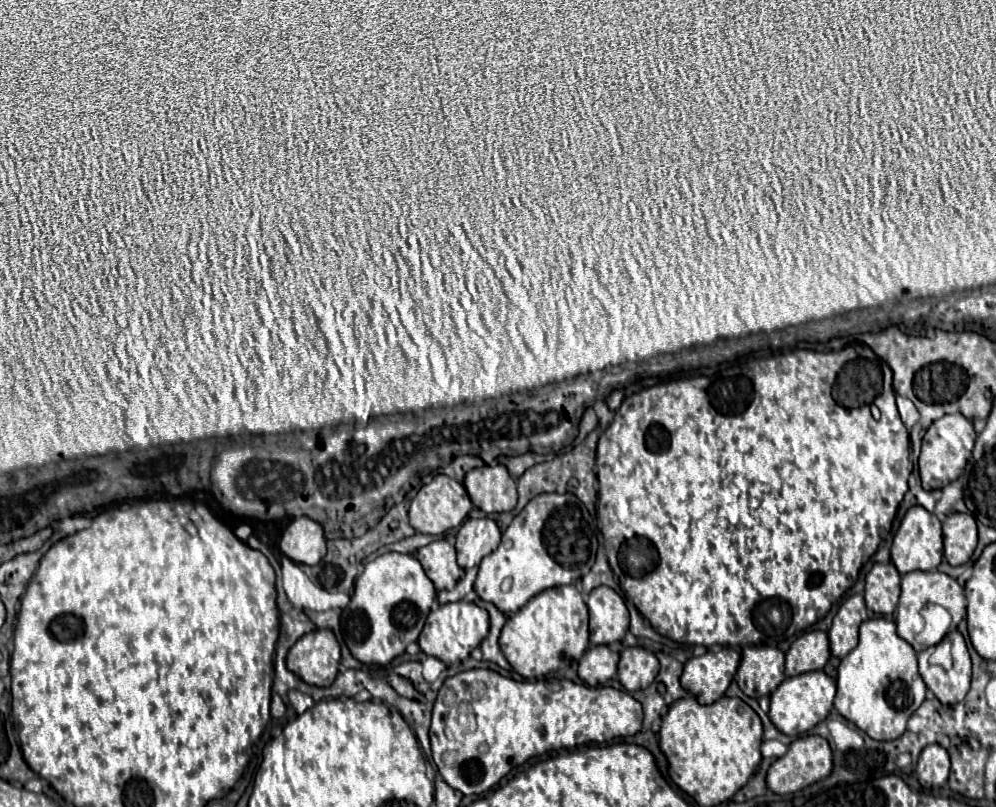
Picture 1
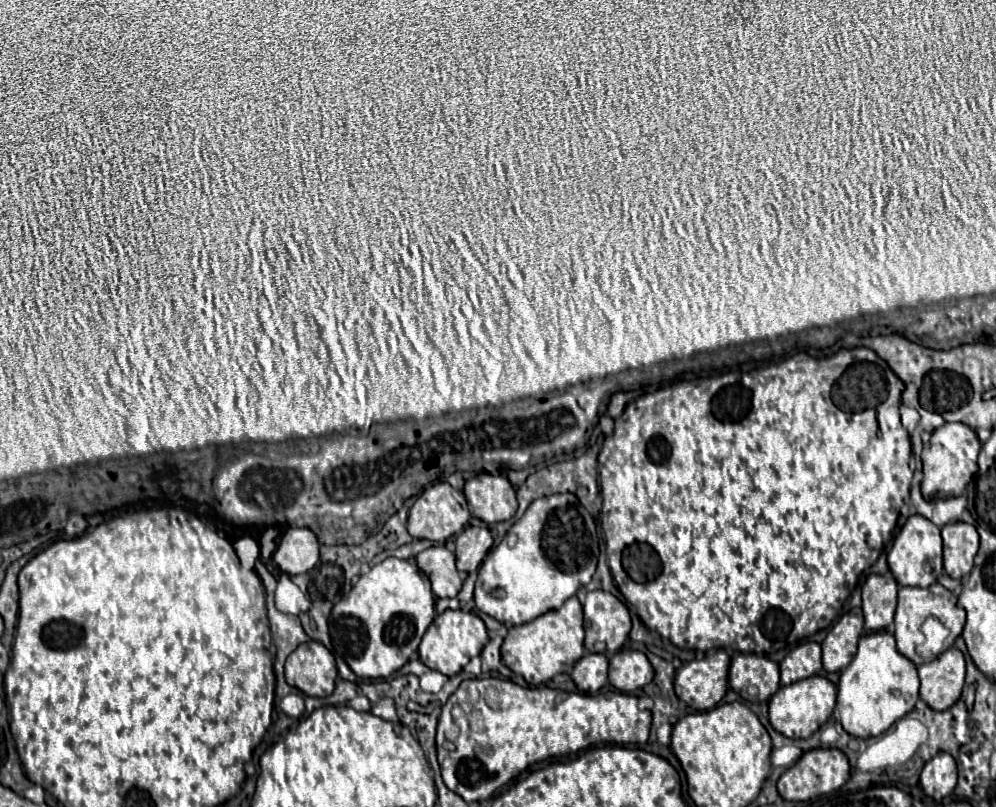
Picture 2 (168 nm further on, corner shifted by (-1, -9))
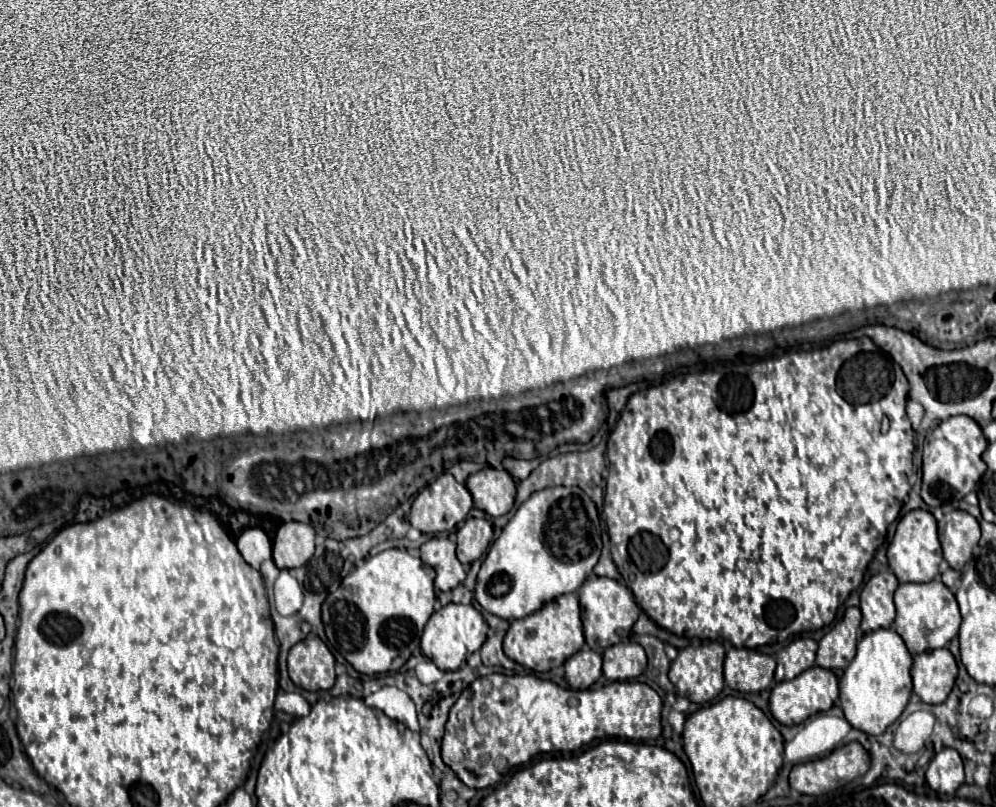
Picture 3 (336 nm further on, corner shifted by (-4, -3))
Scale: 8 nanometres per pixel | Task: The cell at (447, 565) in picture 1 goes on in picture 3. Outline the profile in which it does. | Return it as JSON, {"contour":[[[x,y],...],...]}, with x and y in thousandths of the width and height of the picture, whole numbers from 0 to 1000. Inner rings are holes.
{"contour":[[[435,665],[423,675],[423,683],[425,683],[423,688],[425,698],[435,703],[439,710],[437,727],[441,732],[453,732],[467,717],[467,708],[457,688],[455,670],[447,665]]]}

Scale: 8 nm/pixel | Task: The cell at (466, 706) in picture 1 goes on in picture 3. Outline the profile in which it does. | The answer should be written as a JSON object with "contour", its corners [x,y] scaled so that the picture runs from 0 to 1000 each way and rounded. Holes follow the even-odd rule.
{"contour":[[[489,836],[475,844],[453,876],[451,893],[445,911],[443,936],[445,943],[459,958],[459,963],[475,978],[485,978],[501,970],[515,950],[529,945],[533,938],[551,931],[581,931],[599,916],[623,916],[623,918],[650,918],[660,916],[666,906],[664,898],[666,869],[650,846],[611,846],[603,854],[563,854],[555,844],[545,844],[537,836]]]}

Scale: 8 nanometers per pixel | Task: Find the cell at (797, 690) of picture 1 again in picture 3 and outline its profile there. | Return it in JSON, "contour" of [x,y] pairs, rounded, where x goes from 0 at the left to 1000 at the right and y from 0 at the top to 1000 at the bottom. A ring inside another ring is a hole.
{"contour":[[[816,824],[814,829],[806,831],[804,836],[800,836],[794,844],[782,844],[776,854],[774,854],[774,866],[772,866],[772,879],[776,884],[776,888],[786,896],[786,898],[800,898],[806,896],[808,891],[812,891],[818,884],[824,881],[832,881],[836,876],[836,871],[842,864],[842,844],[838,839],[836,831],[826,829],[822,824]]]}

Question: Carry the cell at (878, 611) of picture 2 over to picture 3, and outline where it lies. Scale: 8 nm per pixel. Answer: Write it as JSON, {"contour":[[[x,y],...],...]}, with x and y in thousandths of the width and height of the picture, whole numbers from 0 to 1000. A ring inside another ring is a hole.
{"contour":[[[889,708],[883,713],[877,713],[870,725],[864,732],[864,779],[866,784],[895,777],[899,767],[899,750],[897,750],[897,735],[903,727],[901,715],[897,708]]]}

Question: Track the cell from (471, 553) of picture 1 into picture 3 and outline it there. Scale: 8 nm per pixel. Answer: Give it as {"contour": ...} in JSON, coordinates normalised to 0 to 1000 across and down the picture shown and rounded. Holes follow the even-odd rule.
{"contour":[[[469,643],[459,656],[459,693],[465,700],[479,695],[495,668],[495,653],[489,643]]]}

